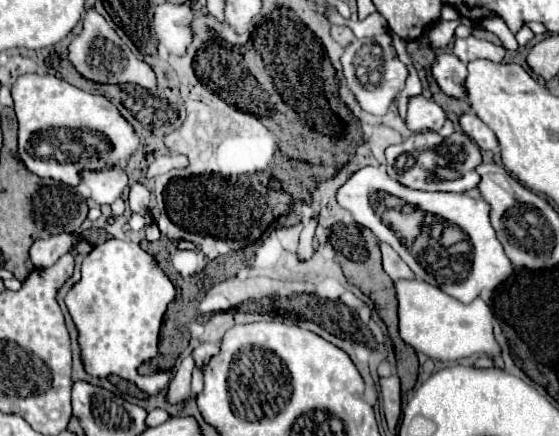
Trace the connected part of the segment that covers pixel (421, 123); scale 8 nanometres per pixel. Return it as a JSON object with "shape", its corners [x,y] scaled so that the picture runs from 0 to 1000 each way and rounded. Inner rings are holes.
{"shape":[[[739,222],[728,250],[728,291],[735,300],[785,300],[796,282],[796,255],[771,227]]]}

